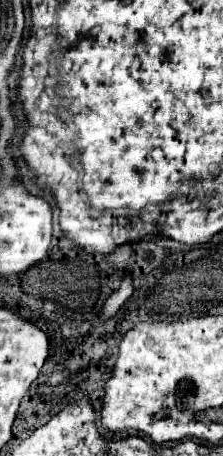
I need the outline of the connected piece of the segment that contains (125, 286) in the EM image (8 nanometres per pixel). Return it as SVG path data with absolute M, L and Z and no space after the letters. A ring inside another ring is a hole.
M126 275L122 281L120 281L120 287L106 299L104 303L104 309L100 311L102 319L108 319L108 317L114 317L114 313L124 305L124 301L132 295L134 291L134 285L132 285L132 277Z

